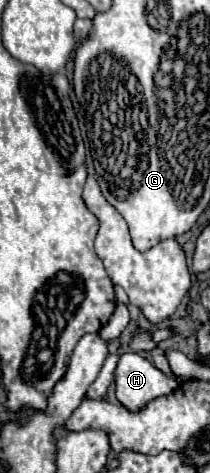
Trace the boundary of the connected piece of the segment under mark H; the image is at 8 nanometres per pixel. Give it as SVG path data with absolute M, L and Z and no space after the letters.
M128 352L122 354L116 366L116 398L130 412L140 412L148 402L168 396L178 388L178 382L162 374L146 358Z

